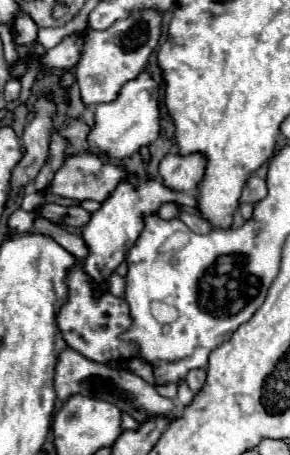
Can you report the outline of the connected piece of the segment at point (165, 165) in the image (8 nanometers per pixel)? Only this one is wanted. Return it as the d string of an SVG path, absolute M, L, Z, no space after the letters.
M169 154L159 164L159 176L167 188L177 192L191 192L203 178L203 168L205 160L201 154Z

